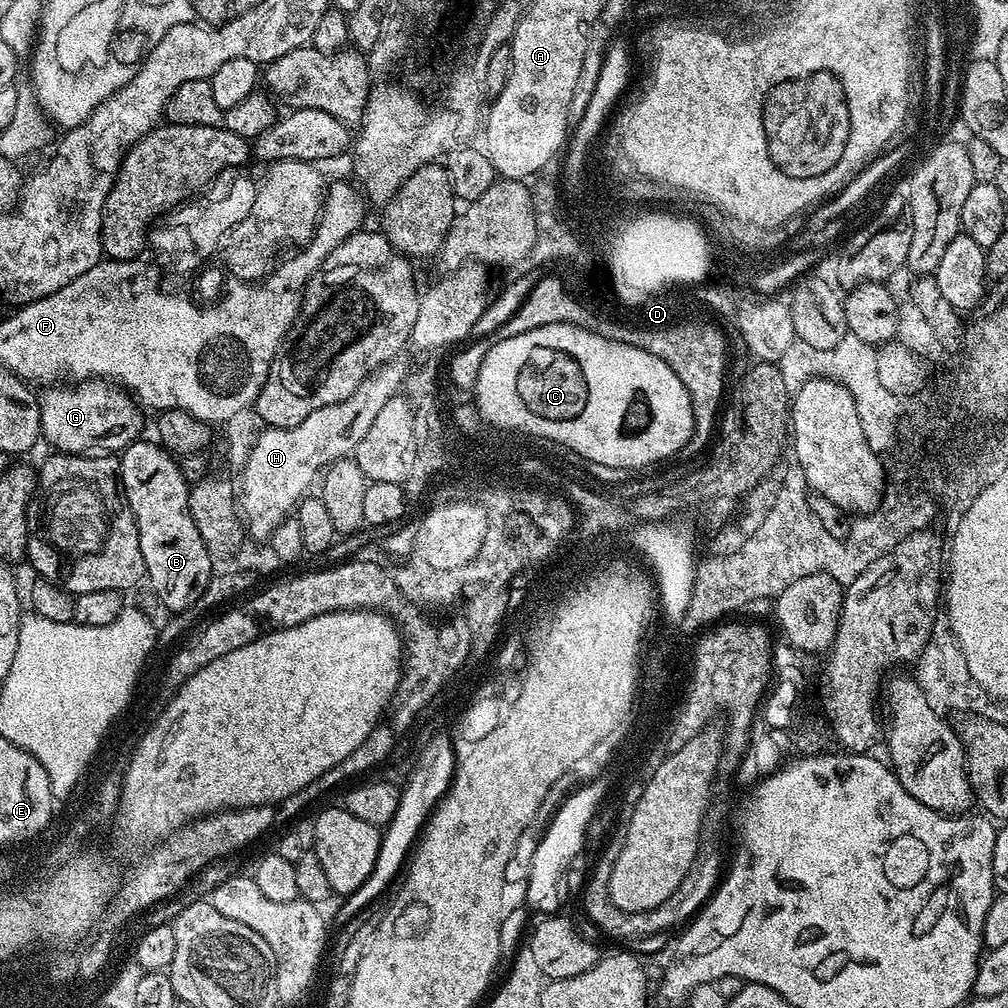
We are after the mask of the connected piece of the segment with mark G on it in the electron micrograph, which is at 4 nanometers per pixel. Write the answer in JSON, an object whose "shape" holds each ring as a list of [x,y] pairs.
{"shape":[[[97,378],[81,380],[75,386],[48,386],[39,393],[38,399],[43,439],[48,439],[57,453],[69,456],[119,454],[127,445],[141,439],[145,413],[118,384]]]}

